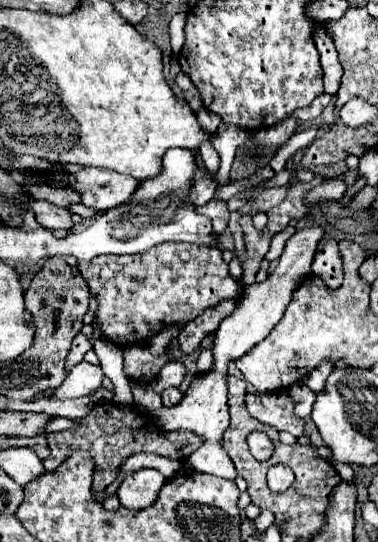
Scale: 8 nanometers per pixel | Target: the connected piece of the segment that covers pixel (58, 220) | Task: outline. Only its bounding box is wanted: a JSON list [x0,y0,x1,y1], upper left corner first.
[30,201,72,231]

